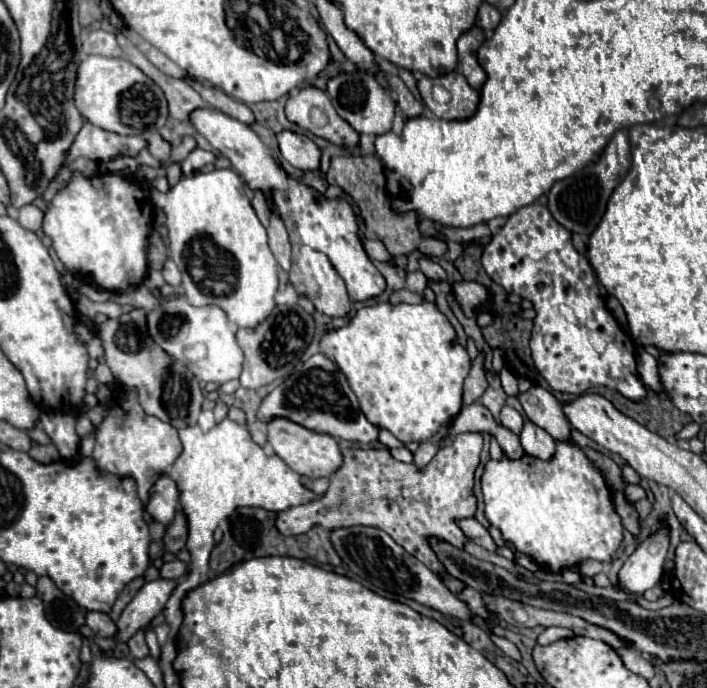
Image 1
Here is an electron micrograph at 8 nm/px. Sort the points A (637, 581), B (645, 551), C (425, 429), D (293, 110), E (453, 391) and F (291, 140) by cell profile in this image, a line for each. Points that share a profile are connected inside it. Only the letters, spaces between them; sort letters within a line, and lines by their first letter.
A B
C E
D
F

